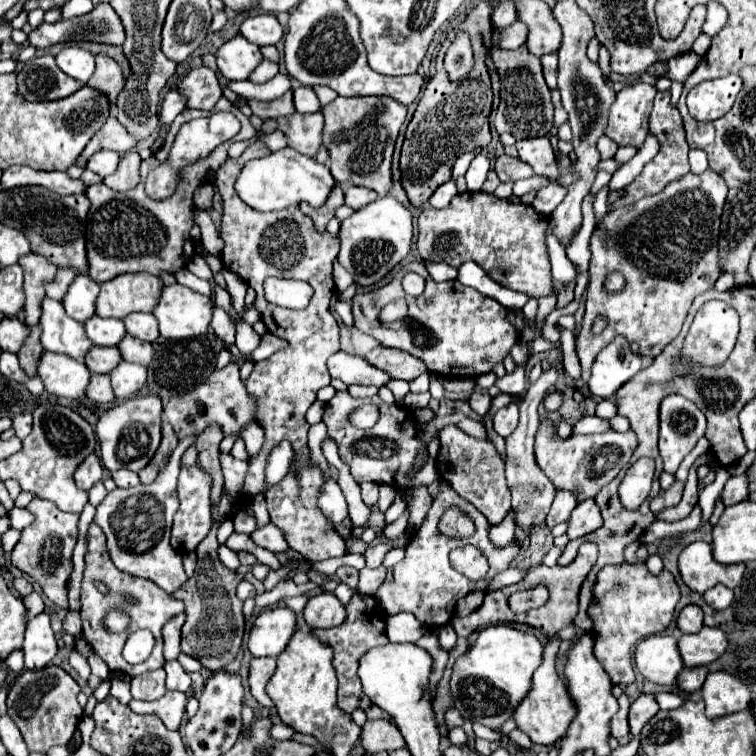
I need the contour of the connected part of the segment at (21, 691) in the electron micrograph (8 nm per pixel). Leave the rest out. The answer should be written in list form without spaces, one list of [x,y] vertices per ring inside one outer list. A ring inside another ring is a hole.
[[[48,666],[44,672],[24,672],[8,692],[8,716],[20,728],[22,738],[30,752],[46,754],[56,744],[68,744],[72,738],[78,722],[82,720],[82,706],[78,704],[76,696],[80,686],[76,680],[66,674],[62,668]]]

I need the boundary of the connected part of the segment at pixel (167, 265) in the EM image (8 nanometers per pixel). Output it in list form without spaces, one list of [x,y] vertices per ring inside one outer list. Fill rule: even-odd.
[[[222,96],[210,112],[184,108],[184,112],[180,112],[176,116],[160,152],[152,154],[148,160],[142,162],[142,166],[140,166],[140,176],[142,178],[140,178],[140,184],[134,190],[114,192],[104,184],[88,186],[86,192],[84,192],[90,200],[90,212],[88,212],[88,222],[86,222],[88,276],[92,280],[96,280],[98,284],[102,284],[102,282],[112,280],[114,276],[120,276],[120,274],[126,274],[126,272],[148,272],[148,274],[158,276],[160,270],[176,272],[176,270],[184,268],[188,264],[188,260],[192,258],[192,254],[194,254],[194,242],[190,240],[190,228],[194,226],[194,222],[192,222],[194,190],[208,180],[210,170],[220,168],[220,164],[226,160],[226,152],[228,152],[232,142],[250,140],[250,138],[254,138],[254,134],[256,134],[256,128],[252,126],[252,122],[232,102],[228,102]],[[218,111],[230,111],[235,114],[238,120],[241,120],[240,132],[230,141],[218,146],[208,157],[189,165],[188,168],[184,168],[182,170],[182,182],[176,186],[172,196],[168,196],[166,200],[152,200],[144,192],[144,180],[146,180],[148,172],[152,172],[154,168],[164,164],[164,160],[168,160],[170,148],[172,148],[172,142],[174,142],[174,134],[180,130],[180,126],[186,120],[200,118],[200,116],[210,116],[210,114]],[[182,256],[184,256],[184,264],[182,264]]]

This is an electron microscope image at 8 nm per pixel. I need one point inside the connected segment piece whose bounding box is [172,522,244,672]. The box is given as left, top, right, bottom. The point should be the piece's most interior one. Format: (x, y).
(212, 633)

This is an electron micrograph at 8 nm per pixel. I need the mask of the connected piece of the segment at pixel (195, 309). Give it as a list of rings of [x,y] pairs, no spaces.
[[[172,284],[164,286],[158,306],[152,310],[164,338],[190,338],[208,330],[212,300],[194,290]]]

